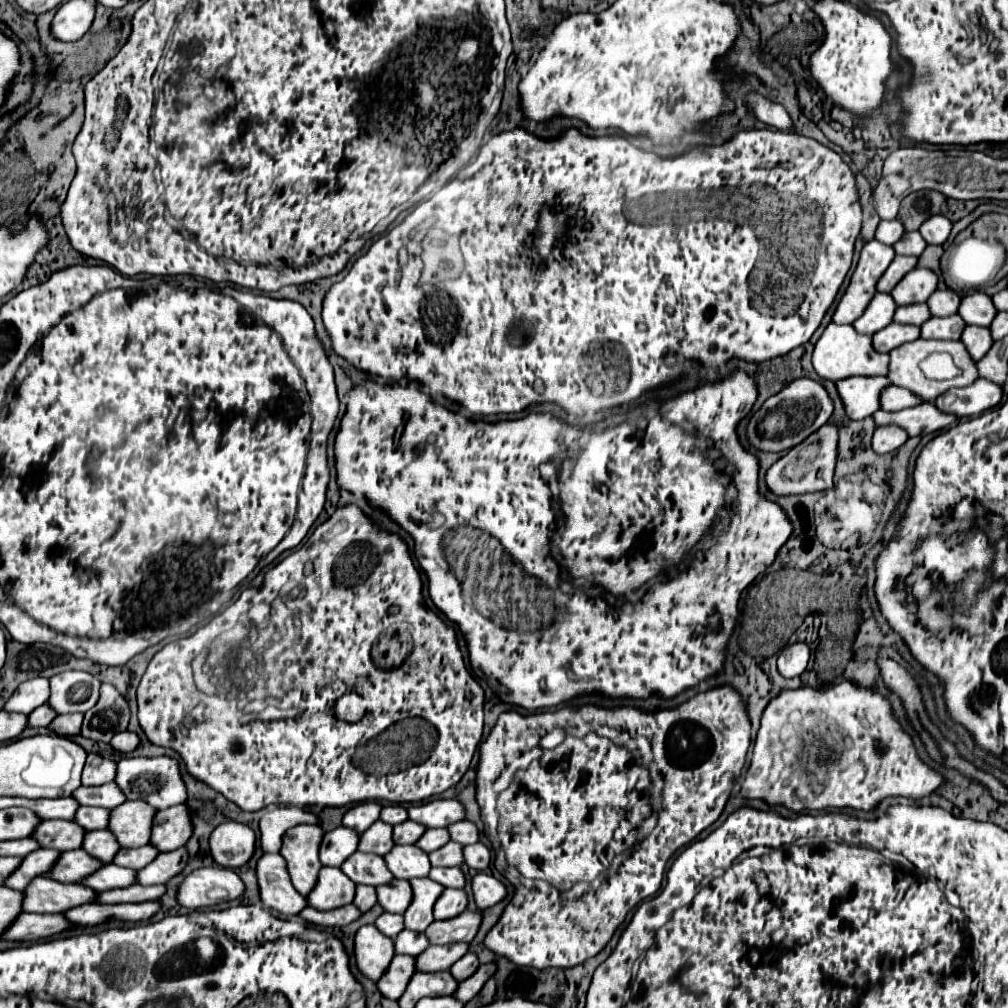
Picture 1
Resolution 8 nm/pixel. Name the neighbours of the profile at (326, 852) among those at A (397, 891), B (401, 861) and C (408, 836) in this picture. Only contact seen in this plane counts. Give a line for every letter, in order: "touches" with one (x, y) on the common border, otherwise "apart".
A: apart
B: apart
C: apart

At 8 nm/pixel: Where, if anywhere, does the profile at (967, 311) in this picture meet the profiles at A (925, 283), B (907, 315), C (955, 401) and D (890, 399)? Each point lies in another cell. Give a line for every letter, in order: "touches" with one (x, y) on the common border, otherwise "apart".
A: apart
B: apart
C: apart
D: apart

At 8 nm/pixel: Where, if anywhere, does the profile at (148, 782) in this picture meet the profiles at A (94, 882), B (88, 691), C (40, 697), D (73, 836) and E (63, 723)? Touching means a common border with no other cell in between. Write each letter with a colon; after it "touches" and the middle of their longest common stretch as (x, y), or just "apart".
A: apart
B: apart
C: apart
D: apart
E: apart

